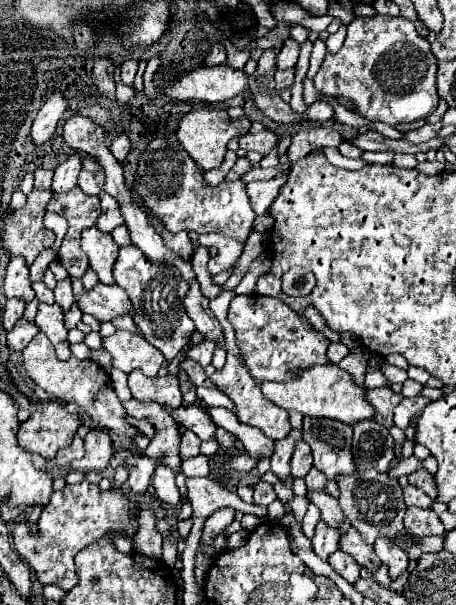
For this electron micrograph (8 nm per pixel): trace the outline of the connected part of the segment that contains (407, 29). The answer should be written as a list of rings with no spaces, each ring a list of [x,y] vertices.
[[[374,16],[374,18],[356,18],[348,26],[348,36],[338,54],[326,54],[314,84],[326,96],[344,96],[354,102],[360,116],[368,120],[378,120],[390,126],[402,122],[416,122],[430,116],[438,106],[438,92],[436,92],[436,58],[430,52],[430,44],[422,38],[414,24],[404,18],[392,16]]]

